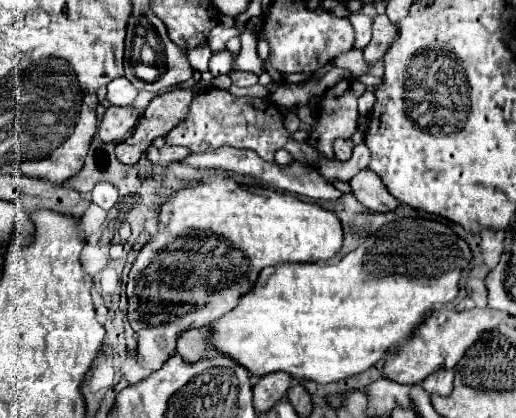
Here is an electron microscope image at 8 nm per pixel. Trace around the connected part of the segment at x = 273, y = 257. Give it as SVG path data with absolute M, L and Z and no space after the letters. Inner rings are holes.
M210 176L206 180L202 180L196 188L186 188L176 192L166 204L162 204L160 208L160 224L158 224L158 236L154 240L150 240L138 254L130 274L128 274L128 320L132 330L138 336L138 350L136 350L136 358L138 364L146 370L158 370L168 356L172 356L176 352L176 340L184 330L190 328L200 328L200 326L208 326L214 320L220 320L224 316L224 312L230 312L234 306L238 306L238 300L250 292L262 272L262 268L266 266L274 266L274 264L282 264L282 262L322 262L322 260L330 260L334 256L340 254L342 250L342 242L344 242L344 228L342 222L338 220L338 216L330 210L324 210L318 204L312 202L302 202L292 194L284 194L284 192L276 192L270 188L260 188L260 186L242 186L238 182L234 182L232 178L222 178L222 176Z

